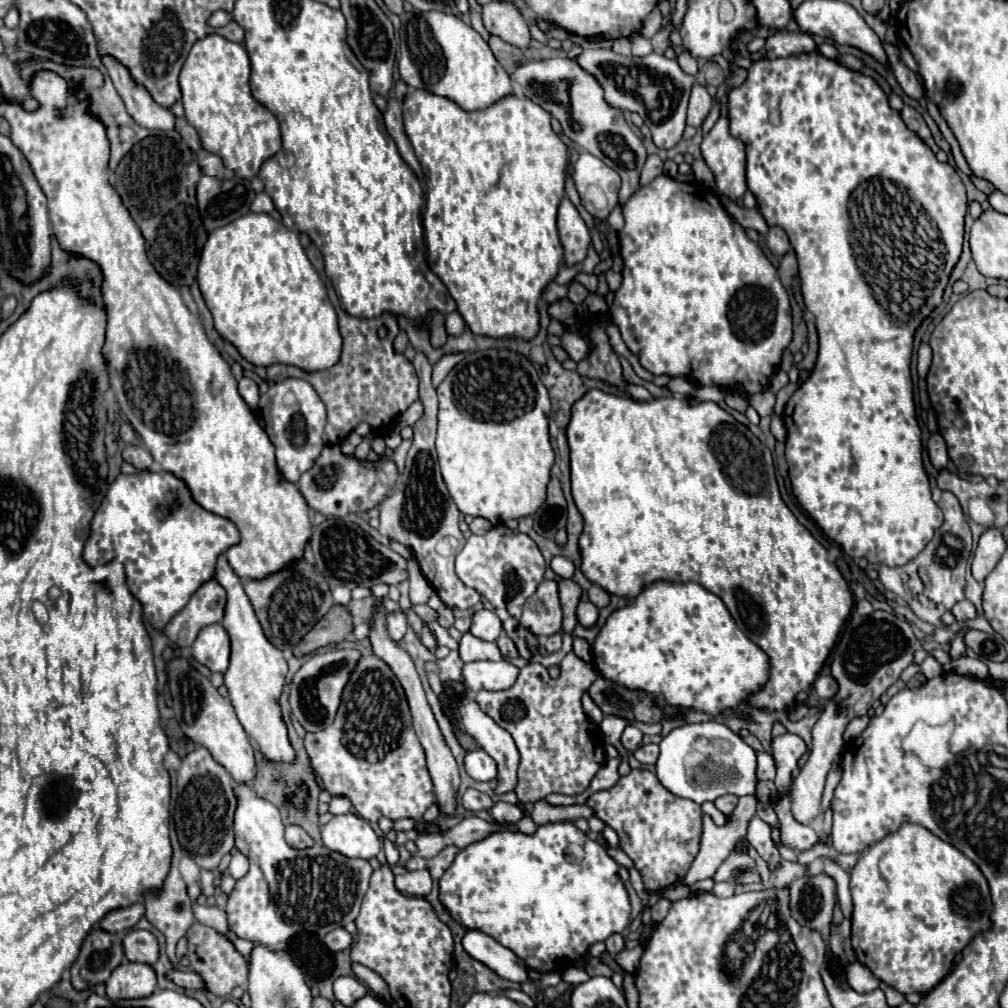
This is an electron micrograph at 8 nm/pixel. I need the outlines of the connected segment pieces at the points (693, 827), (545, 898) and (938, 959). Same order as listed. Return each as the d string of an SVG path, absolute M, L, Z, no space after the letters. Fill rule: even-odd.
M633 769L611 789L591 793L587 805L619 835L619 845L635 863L647 891L659 893L683 881L699 851L701 805L665 791L657 775L645 769Z
M571 821L539 825L533 835L495 831L459 851L453 865L439 879L439 901L459 925L493 937L503 947L511 949L525 967L537 973L563 973L573 965L581 965L593 943L605 941L609 935L621 933L627 927L631 903L627 901L627 889L617 871L619 865L605 849Z
M905 823L899 831L871 845L851 871L853 895L853 949L857 959L867 965L875 977L899 993L929 993L953 967L953 957L981 931L991 929L991 893L979 867L945 843L929 829Z

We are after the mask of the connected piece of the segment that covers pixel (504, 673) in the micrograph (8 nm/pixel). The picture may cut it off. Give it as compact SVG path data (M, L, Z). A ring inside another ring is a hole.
M471 661L463 665L463 683L471 695L481 689L509 689L519 675L519 669L509 661Z

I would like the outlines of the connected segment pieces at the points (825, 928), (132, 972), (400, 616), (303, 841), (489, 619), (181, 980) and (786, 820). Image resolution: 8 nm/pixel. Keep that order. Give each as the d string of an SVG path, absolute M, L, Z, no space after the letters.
M827 873L803 875L789 885L789 911L793 919L821 933L825 943L831 939L835 901L837 883Z
M123 961L107 981L109 999L133 999L147 997L157 987L157 975L147 963Z
M391 613L387 617L387 633L393 641L403 641L405 633L407 633L407 617L405 613Z
M287 825L285 827L285 841L293 849L307 849L313 845L313 839L299 825Z
M481 609L473 615L473 623L471 623L471 633L481 639L481 641L497 641L497 637L501 635L503 625L501 619L489 611L489 609Z
M171 971L169 977L183 989L205 989L205 981L201 979L201 975L197 975L197 971Z
M779 797L773 801L773 809L779 817L779 833L781 833L781 843L793 851L807 851L817 843L817 833L803 823L797 823L793 819L793 813L789 811L789 799Z

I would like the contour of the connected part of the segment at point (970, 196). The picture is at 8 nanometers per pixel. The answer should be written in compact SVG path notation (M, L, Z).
M957 169L958 174L960 175L967 191L967 199L968 199L968 205L970 205L971 201L979 201L981 205L987 201L987 195L985 193L981 193L975 185L970 181L970 179L962 173L960 170Z

